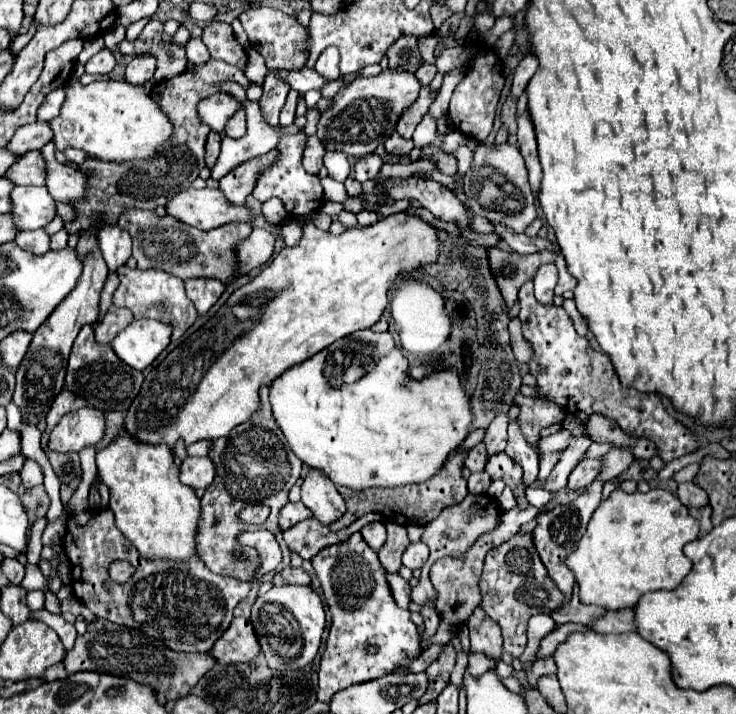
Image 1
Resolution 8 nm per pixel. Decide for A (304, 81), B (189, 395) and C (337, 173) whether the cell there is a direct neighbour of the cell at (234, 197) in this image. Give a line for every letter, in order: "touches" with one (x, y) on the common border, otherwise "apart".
A: apart
B: apart
C: apart

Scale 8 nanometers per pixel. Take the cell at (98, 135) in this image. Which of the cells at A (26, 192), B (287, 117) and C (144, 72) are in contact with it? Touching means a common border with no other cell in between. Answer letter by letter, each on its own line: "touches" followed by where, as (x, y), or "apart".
A: apart
B: apart
C: touches (133, 83)

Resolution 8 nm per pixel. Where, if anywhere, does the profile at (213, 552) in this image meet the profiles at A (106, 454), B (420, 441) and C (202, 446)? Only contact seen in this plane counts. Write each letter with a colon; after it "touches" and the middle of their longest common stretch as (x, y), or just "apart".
A: touches (198, 526)
B: touches (280, 427)
C: touches (210, 448)

